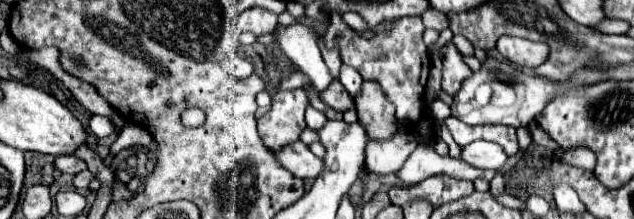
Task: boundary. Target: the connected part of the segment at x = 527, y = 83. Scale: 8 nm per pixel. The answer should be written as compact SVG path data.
M488 57L482 63L482 71L466 79L462 89L456 93L452 115L468 125L512 125L518 129L534 121L534 117L542 113L542 109L558 93L558 89L562 87L554 87L554 83L550 83L548 79L526 75L510 61Z

